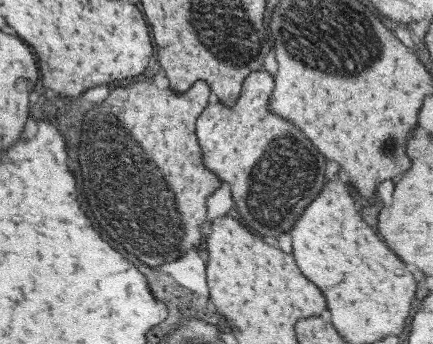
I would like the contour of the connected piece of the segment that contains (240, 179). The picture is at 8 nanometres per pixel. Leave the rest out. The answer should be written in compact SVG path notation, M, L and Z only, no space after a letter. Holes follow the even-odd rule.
M264 69L256 70L243 81L235 104L226 106L219 101L209 104L197 120L197 140L201 144L205 168L229 184L243 222L255 228L267 242L269 238L289 232L307 204L319 196L325 186L327 164L325 156L299 128L271 114L268 102L273 86L271 74ZM277 224L285 224L285 230L277 228Z

